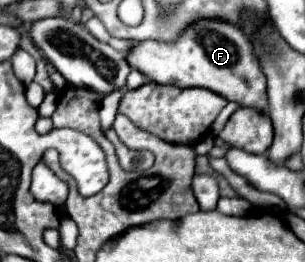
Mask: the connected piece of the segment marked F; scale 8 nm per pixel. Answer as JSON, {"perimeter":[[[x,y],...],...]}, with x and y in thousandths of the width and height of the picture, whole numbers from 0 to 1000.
{"perimeter":[[[652,76],[626,92],[574,160],[443,160],[443,176],[416,198],[416,237],[430,260],[469,275],[515,321],[567,321],[587,336],[679,336],[751,389],[777,389],[797,412],[836,412],[849,427],[875,427],[875,298],[836,229],[830,176],[816,145],[770,99],[731,92],[711,76]]]}

